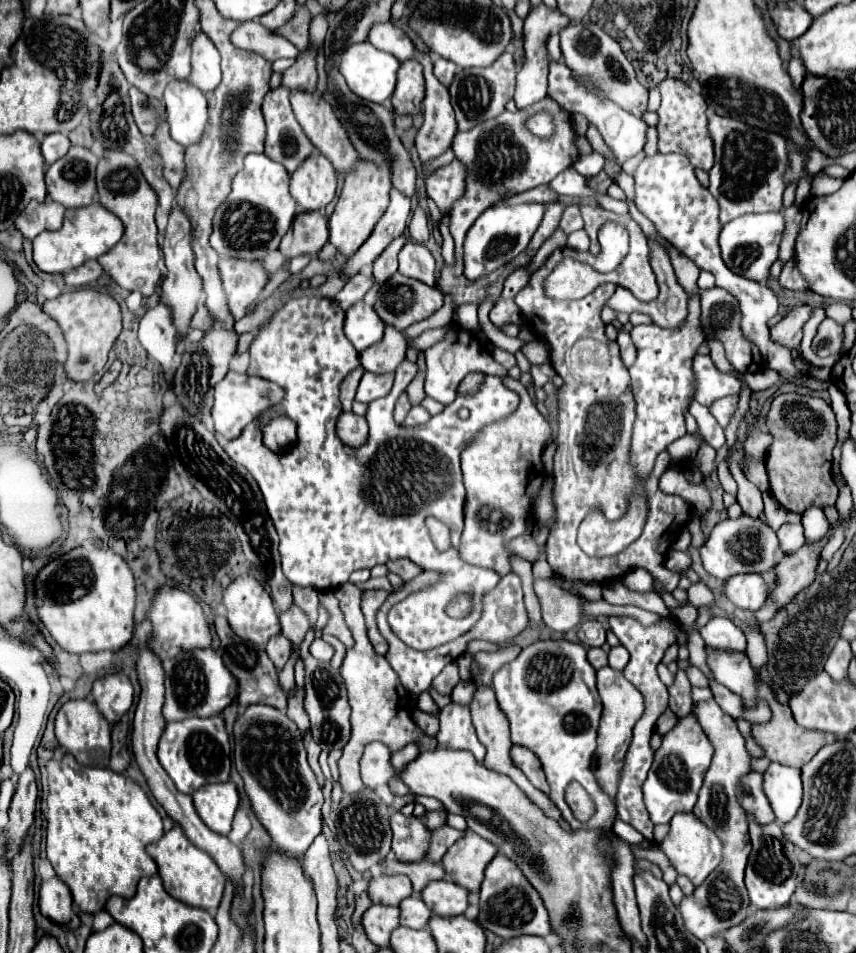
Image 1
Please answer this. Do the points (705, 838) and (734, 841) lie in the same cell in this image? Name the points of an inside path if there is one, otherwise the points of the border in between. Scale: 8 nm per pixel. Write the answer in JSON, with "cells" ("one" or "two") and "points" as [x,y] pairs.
{"cells":"two","points":[[694,813],[709,828],[715,829],[715,832],[718,833],[723,841],[722,865],[718,867]]}

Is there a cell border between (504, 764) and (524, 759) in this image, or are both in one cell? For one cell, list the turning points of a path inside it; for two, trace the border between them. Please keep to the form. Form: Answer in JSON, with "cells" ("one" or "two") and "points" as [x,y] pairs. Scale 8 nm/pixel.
{"cells":"two","points":[[514,745],[511,748],[510,755],[515,766],[523,772],[533,786],[549,795]]}

